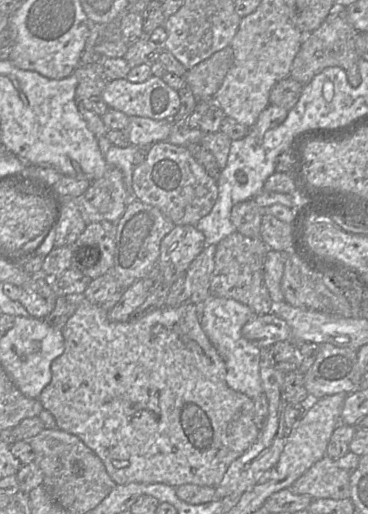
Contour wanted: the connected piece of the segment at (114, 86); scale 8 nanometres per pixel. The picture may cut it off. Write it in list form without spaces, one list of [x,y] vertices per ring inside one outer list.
[[[153,75],[142,83],[132,83],[127,78],[109,81],[102,98],[109,108],[129,117],[154,120],[172,119],[181,103],[178,91]]]

